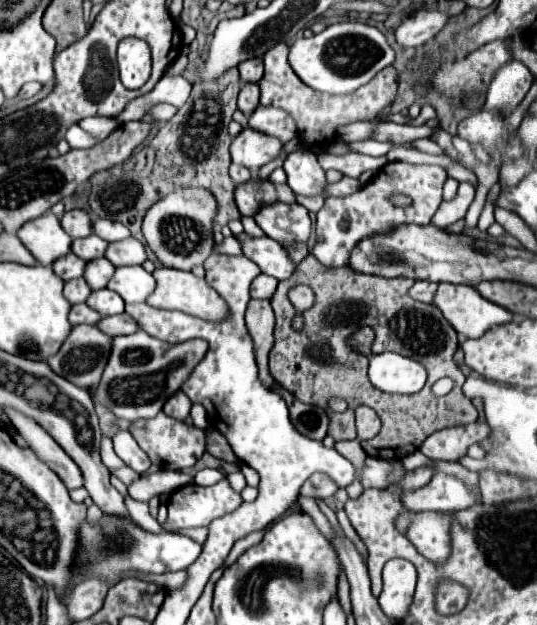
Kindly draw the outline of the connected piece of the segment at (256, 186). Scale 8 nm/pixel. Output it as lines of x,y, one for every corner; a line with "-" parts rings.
253,178
235,186
235,204
243,216
253,216
261,206
271,202
295,202
295,194
287,184
273,184
271,180

